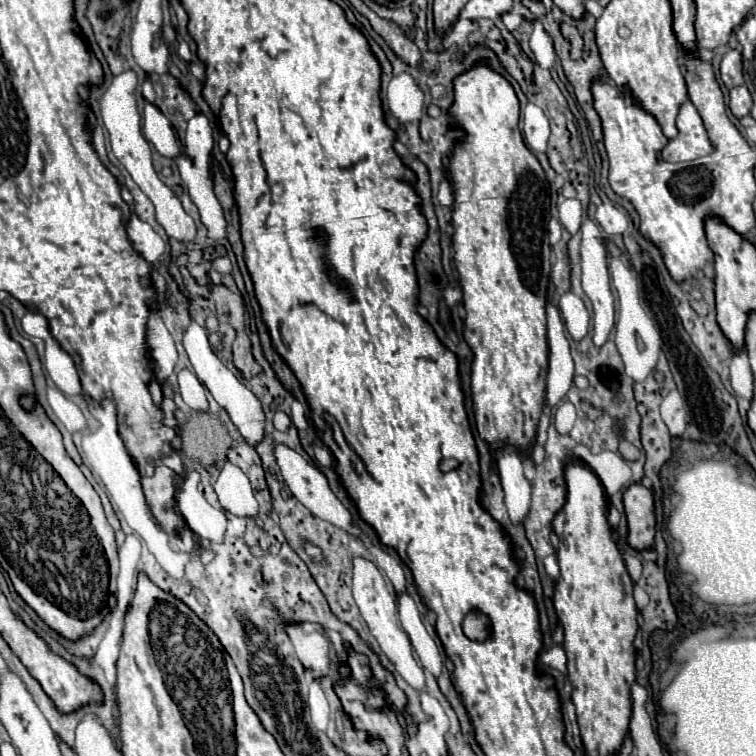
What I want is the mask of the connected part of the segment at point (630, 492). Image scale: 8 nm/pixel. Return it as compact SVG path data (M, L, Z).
M635 482L625 490L623 504L629 522L629 544L637 550L651 548L657 524L653 490L645 488L641 482Z

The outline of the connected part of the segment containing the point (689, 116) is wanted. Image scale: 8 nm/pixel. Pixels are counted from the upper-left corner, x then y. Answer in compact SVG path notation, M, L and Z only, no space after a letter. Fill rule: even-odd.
M691 100L681 106L677 116L677 128L679 134L669 140L669 144L661 152L665 162L687 162L699 156L707 156L713 150L703 120Z

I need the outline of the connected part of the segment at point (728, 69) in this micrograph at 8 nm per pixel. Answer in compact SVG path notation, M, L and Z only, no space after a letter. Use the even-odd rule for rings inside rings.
M727 50L721 62L721 80L731 90L737 86L743 86L743 68L741 68L741 52L739 50Z

